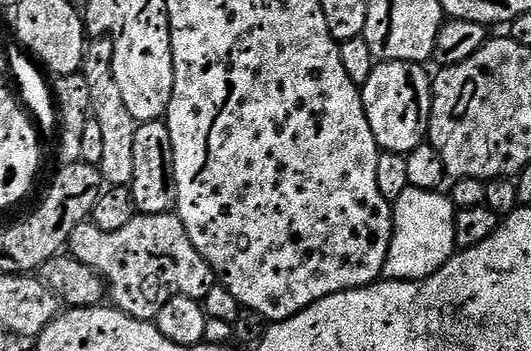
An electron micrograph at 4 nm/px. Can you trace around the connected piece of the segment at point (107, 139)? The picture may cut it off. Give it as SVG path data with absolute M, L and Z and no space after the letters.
M95 37L86 47L86 55L80 72L86 78L92 118L93 121L98 121L98 134L102 137L102 162L100 161L102 181L107 187L129 187L134 171L132 148L139 123L135 122L133 116L128 112L128 107L120 96L120 87L116 85L116 76L112 72L113 51L114 44L109 37Z

